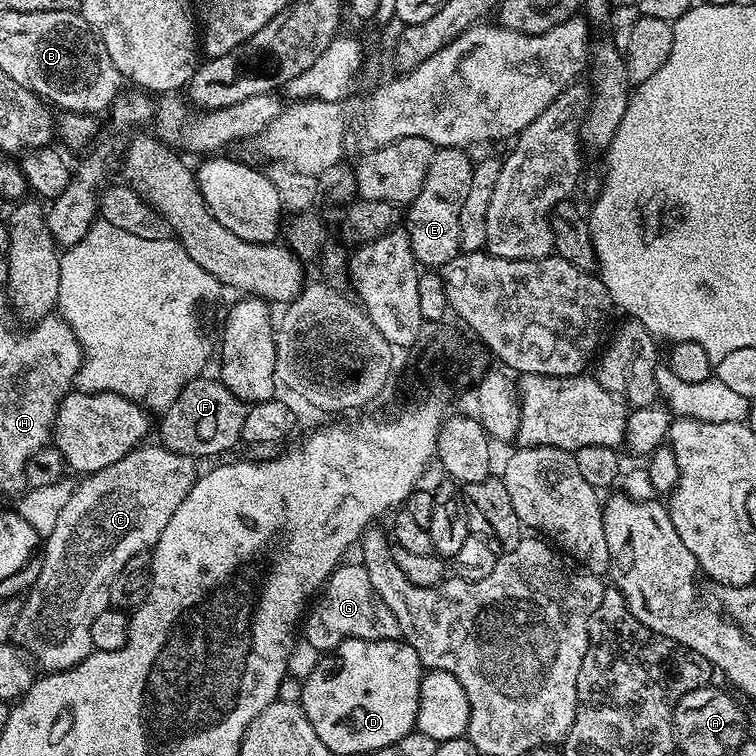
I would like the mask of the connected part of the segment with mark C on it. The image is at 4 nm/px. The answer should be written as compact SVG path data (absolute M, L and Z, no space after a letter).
M163 446L155 447L138 447L130 454L118 458L118 462L114 462L97 472L85 475L81 479L84 481L81 484L77 483L73 487L72 493L70 494L70 502L66 502L62 514L58 514L58 522L51 524L51 534L43 541L40 573L38 574L38 578L32 583L32 587L28 589L26 595L23 597L20 605L20 613L18 614L18 622L14 626L12 640L14 641L15 647L19 648L21 653L27 654L33 661L36 659L44 667L44 670L47 670L49 673L63 672L65 668L73 668L75 664L81 664L94 651L90 642L90 626L94 626L94 618L98 618L98 614L102 614L102 610L110 607L108 603L108 591L114 582L114 578L118 578L118 570L122 570L122 566L126 566L126 562L130 562L130 558L134 558L134 554L155 549L156 543L160 541L162 530L166 530L166 522L170 522L174 510L178 510L178 506L182 506L186 494L197 482L197 461L193 457L172 452Z

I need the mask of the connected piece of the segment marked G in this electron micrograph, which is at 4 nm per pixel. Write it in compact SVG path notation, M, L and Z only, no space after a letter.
M341 563L324 581L315 597L316 605L314 600L307 609L306 619L302 624L306 642L322 654L331 653L332 649L350 636L363 640L391 640L400 636L398 618L394 618L390 606L386 606L386 602L382 602L382 598L374 590L370 574L364 569L363 563L348 563Z

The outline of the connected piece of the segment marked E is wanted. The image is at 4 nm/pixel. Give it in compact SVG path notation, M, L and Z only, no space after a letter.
M437 147L432 153L432 161L426 170L420 193L406 208L406 231L412 253L421 265L432 270L443 269L446 262L459 256L462 251L458 214L462 208L462 198L466 198L466 190L472 181L474 167L473 157L468 157L466 153L463 147Z

